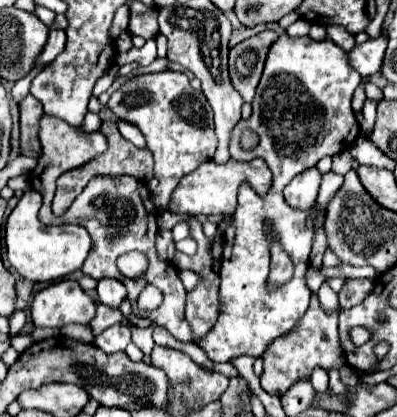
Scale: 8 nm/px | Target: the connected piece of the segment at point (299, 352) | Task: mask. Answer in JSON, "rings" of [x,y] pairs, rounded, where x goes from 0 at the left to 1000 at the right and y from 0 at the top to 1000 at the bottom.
{"rings":[[[786,705],[781,734],[771,743],[771,753],[761,758],[761,767],[751,772],[746,787],[736,787],[736,796],[700,806],[695,815],[680,820],[680,830],[670,835],[670,844],[660,849],[665,863],[665,892],[655,902],[655,921],[670,940],[710,950],[756,902],[781,902],[791,878],[811,878],[811,882],[861,882],[866,878],[866,849],[856,844],[856,820],[851,820],[851,777],[846,777],[851,758],[836,753],[816,753],[816,743],[801,729],[796,705]]]}

